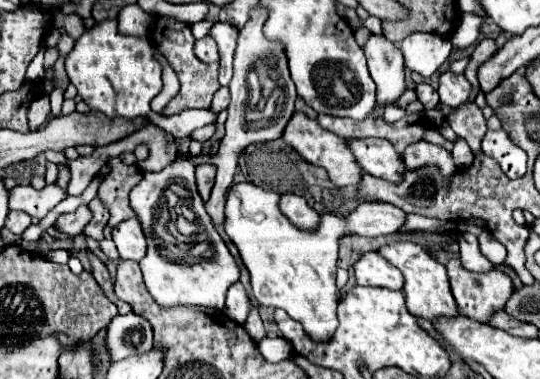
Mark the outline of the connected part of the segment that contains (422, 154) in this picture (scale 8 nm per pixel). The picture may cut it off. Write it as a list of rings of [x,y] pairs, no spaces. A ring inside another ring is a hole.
[[[425,140],[407,146],[403,160],[409,170],[417,170],[419,166],[437,166],[445,182],[449,182],[451,176],[457,172],[451,152],[447,152],[443,146],[437,146],[437,144],[425,142]]]

